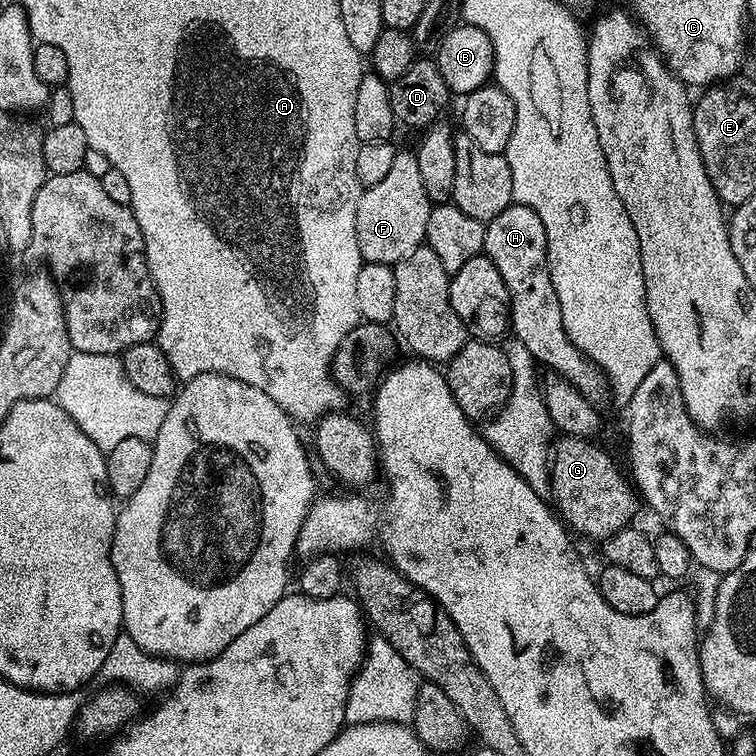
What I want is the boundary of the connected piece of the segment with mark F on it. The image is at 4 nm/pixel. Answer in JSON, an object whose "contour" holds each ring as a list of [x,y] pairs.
{"contour":[[[397,151],[394,163],[382,177],[382,182],[369,184],[363,191],[356,202],[356,233],[361,261],[395,266],[399,260],[424,244],[426,222],[433,206],[422,186],[422,173],[415,151]]]}

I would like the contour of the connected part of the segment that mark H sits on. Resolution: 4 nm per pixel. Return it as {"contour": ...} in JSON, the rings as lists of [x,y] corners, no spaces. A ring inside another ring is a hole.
{"contour":[[[512,203],[502,210],[502,214],[487,221],[483,255],[488,256],[494,266],[498,266],[498,274],[502,274],[502,282],[506,282],[506,290],[512,299],[511,335],[522,346],[526,346],[526,350],[530,350],[537,365],[544,367],[545,364],[549,373],[566,381],[591,402],[609,399],[610,389],[604,371],[580,352],[574,342],[570,342],[562,326],[562,306],[558,306],[558,294],[550,278],[546,226],[542,226],[542,218],[538,218],[530,206]]]}

